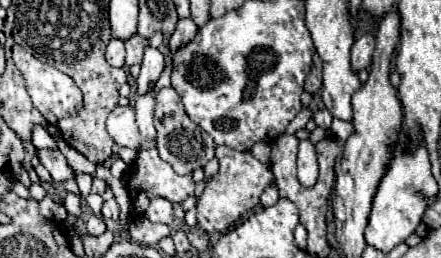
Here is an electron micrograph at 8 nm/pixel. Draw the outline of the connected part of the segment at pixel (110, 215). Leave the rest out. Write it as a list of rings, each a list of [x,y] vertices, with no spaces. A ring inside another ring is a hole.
[[[110,198],[110,200],[106,200],[106,202],[104,202],[104,208],[102,208],[102,216],[104,216],[106,220],[114,220],[114,222],[118,222],[118,216],[120,216],[120,208],[118,208],[118,204],[116,204],[116,200],[114,200],[114,198]]]

